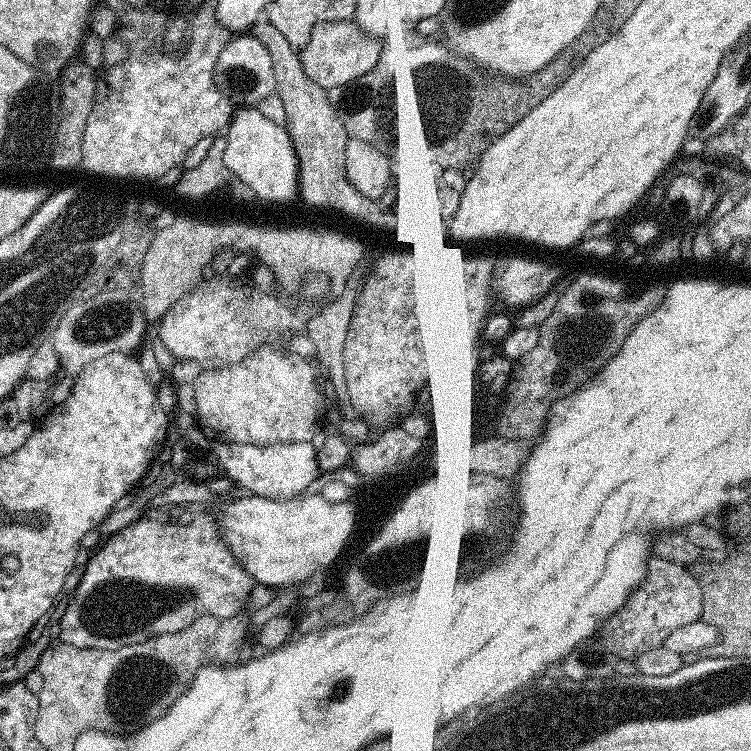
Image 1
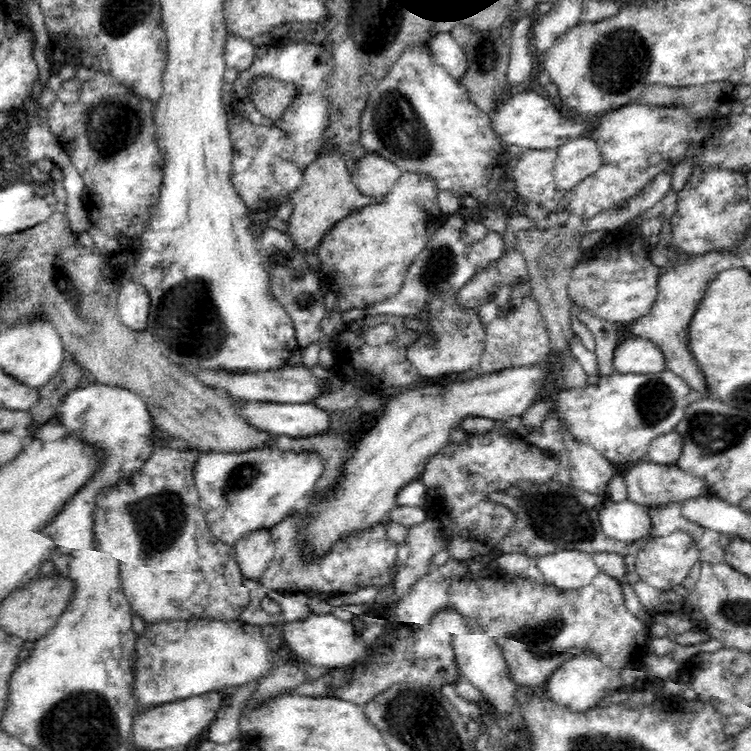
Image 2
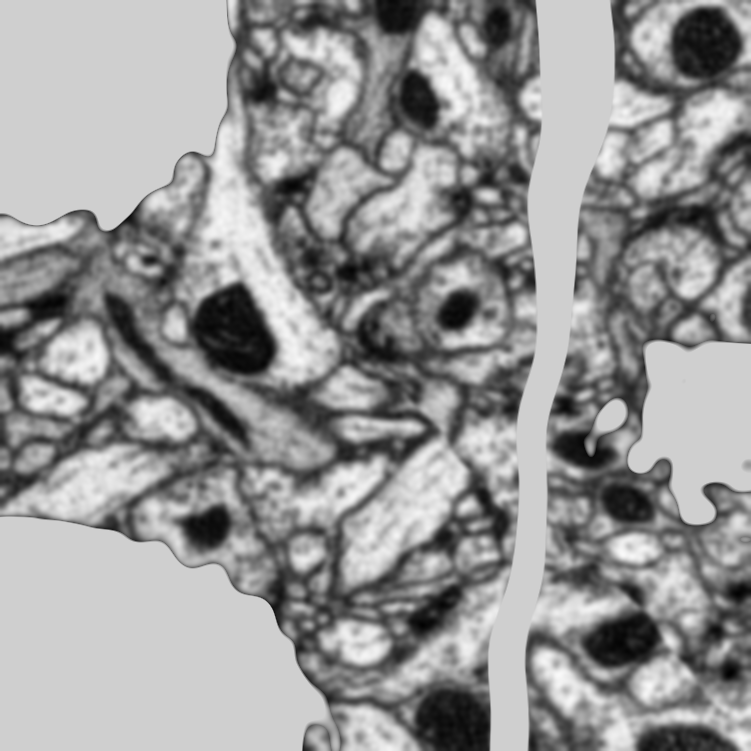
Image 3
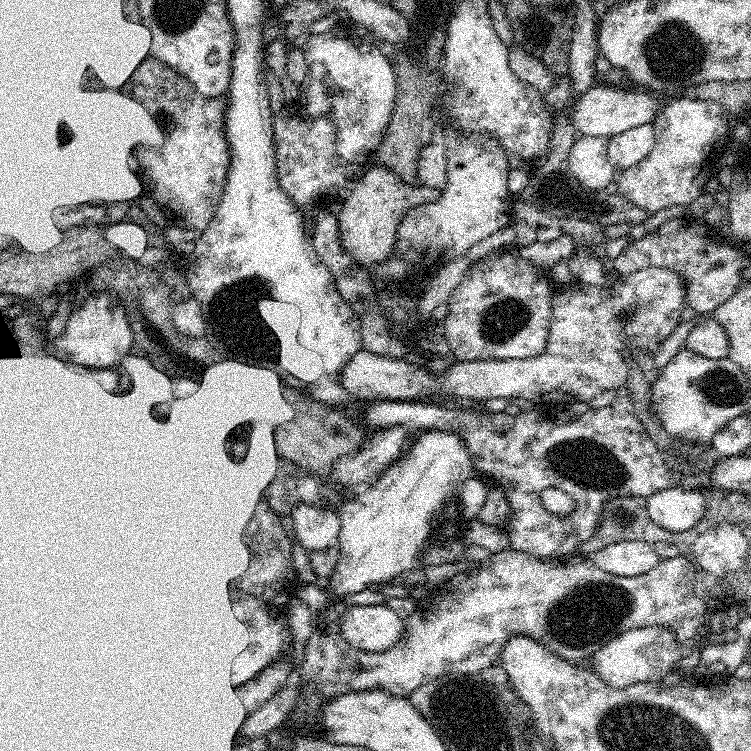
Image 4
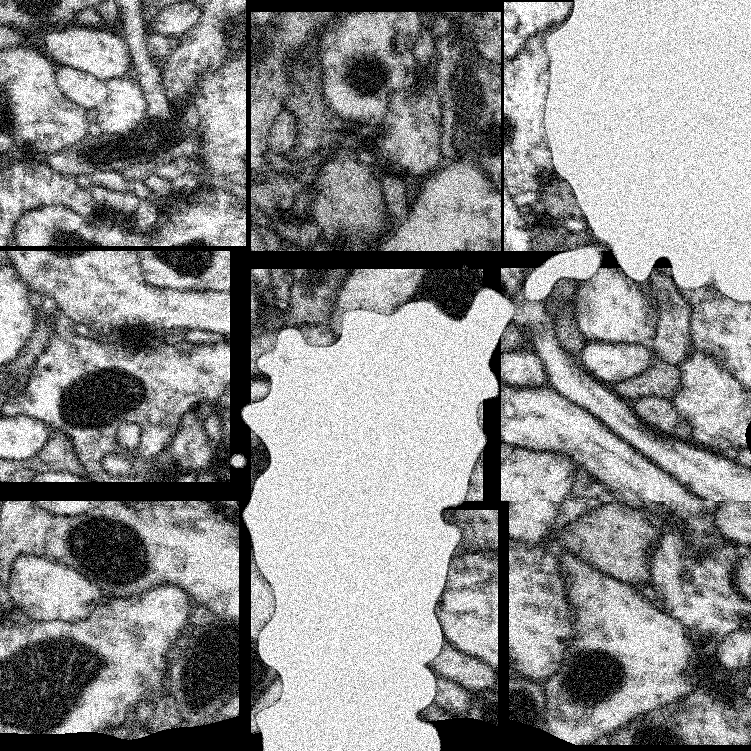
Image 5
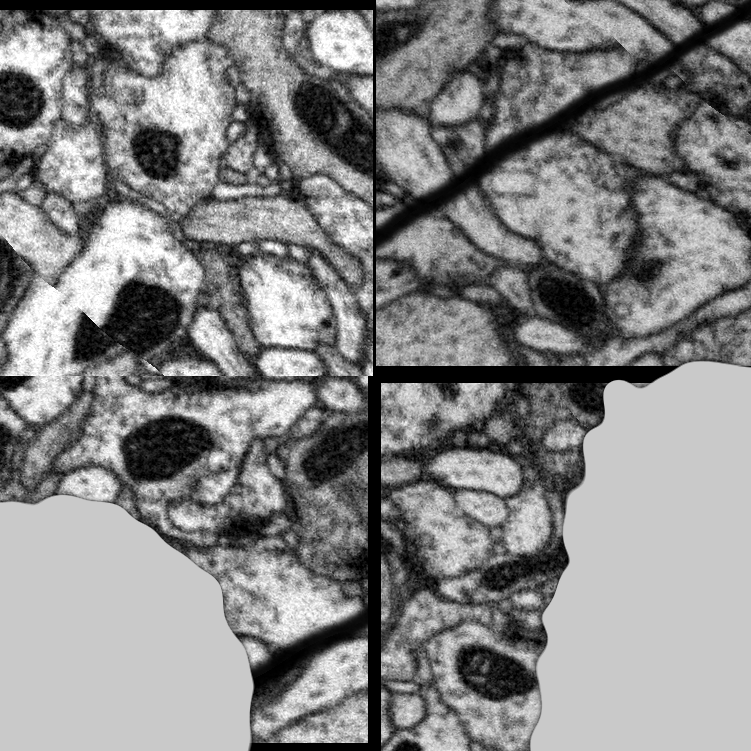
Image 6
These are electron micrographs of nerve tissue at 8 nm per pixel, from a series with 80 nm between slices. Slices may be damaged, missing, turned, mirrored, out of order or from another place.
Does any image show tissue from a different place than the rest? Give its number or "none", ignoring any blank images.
1

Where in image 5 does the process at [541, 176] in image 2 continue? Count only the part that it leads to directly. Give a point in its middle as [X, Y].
[124, 108]

